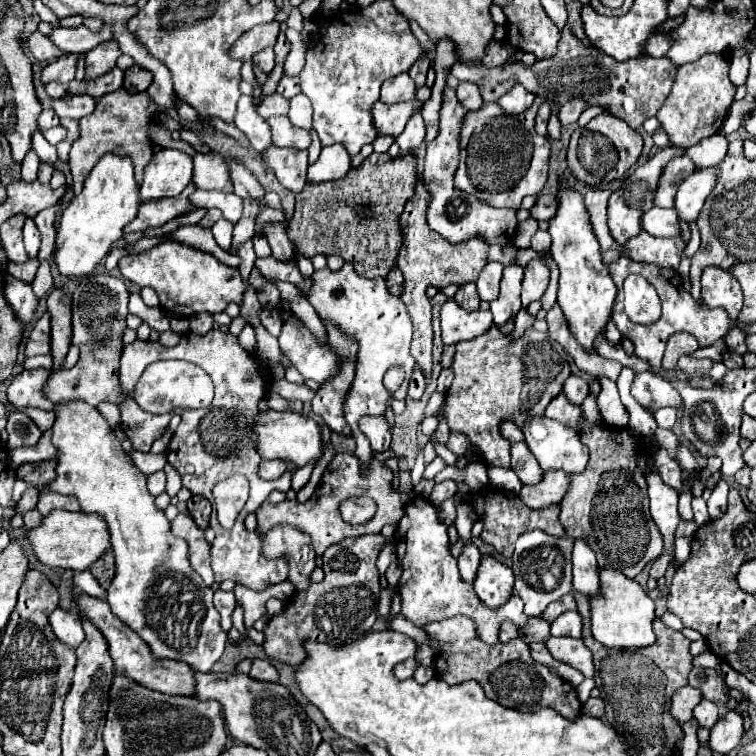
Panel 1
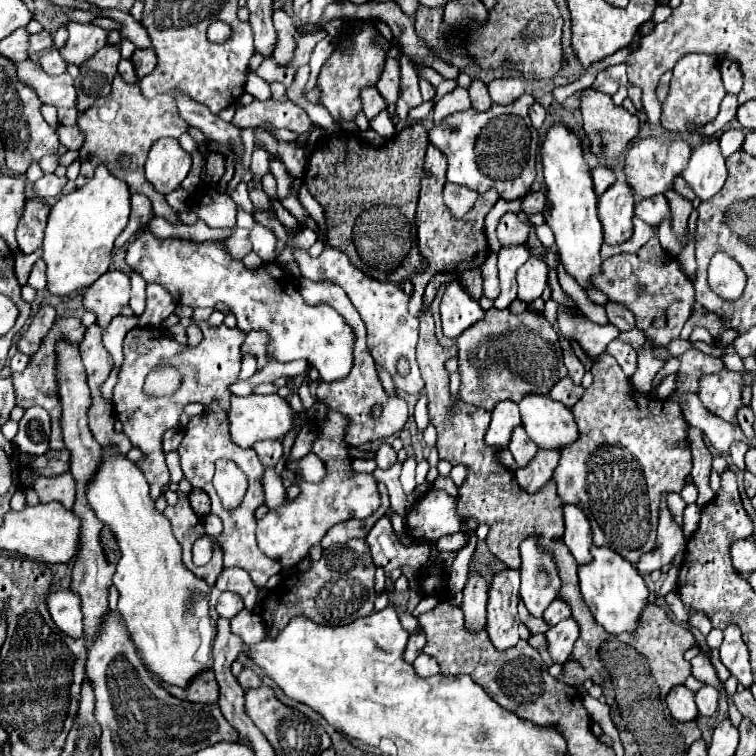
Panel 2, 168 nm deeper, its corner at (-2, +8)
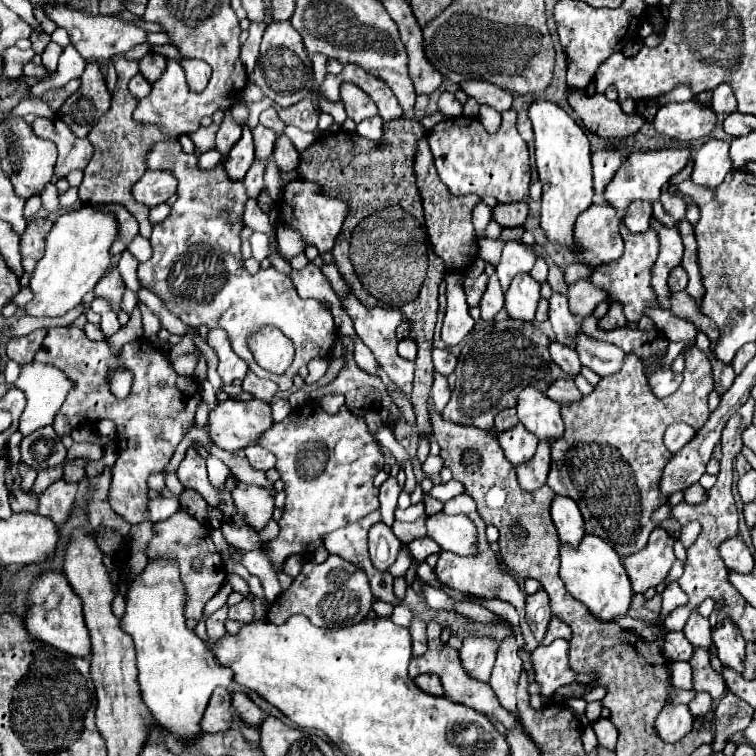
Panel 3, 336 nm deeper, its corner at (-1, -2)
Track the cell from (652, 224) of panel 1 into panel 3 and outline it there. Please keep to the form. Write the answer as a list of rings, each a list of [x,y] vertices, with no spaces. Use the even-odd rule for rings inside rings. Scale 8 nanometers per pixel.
[[[637,200],[637,202],[631,202],[627,212],[625,212],[625,226],[631,230],[631,232],[643,232],[649,228],[649,220],[651,220],[651,202],[643,202],[643,200]]]

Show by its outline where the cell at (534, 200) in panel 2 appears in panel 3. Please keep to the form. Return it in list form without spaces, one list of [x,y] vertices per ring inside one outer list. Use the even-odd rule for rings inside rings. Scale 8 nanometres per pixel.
[[[527,202],[519,204],[497,204],[491,212],[491,220],[497,222],[501,228],[517,228],[525,222],[529,214]]]

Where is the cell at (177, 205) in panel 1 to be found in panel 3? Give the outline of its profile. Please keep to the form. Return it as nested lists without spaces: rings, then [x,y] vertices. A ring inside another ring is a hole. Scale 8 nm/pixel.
[[[99,204],[95,208],[115,214],[117,224],[119,224],[119,234],[117,234],[113,246],[111,246],[111,254],[113,256],[121,254],[129,246],[129,242],[137,236],[137,222],[135,222],[135,218],[131,218],[131,214],[127,210],[123,210],[123,206],[119,206],[119,204]]]

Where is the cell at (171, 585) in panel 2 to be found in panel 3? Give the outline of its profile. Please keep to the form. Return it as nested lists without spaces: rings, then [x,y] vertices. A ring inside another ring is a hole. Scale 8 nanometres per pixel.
[[[155,558],[149,560],[145,572],[135,578],[127,592],[127,610],[121,618],[123,630],[133,638],[135,652],[137,652],[137,668],[139,668],[139,686],[141,696],[153,718],[163,726],[163,730],[169,730],[181,742],[191,742],[195,736],[201,734],[201,718],[207,708],[207,702],[217,686],[229,686],[233,679],[233,671],[230,668],[223,668],[215,662],[211,650],[207,644],[195,636],[193,630],[185,626],[185,614],[183,614],[183,582],[179,578],[179,568],[175,560],[169,558]]]

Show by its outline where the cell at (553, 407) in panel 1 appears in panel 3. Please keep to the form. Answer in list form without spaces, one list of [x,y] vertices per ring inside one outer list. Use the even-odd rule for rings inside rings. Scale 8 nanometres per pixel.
[[[559,378],[551,384],[551,388],[547,390],[547,396],[559,404],[565,404],[565,402],[575,402],[581,398],[581,392],[577,390],[575,382],[571,378]]]

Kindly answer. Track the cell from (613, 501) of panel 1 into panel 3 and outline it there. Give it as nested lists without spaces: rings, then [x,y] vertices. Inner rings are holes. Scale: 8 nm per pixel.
[[[699,348],[687,350],[683,382],[679,390],[667,398],[657,398],[651,392],[639,358],[627,354],[619,372],[601,378],[593,392],[579,402],[561,406],[565,432],[549,440],[551,470],[547,484],[555,494],[573,498],[583,514],[587,534],[605,538],[621,558],[643,550],[653,528],[663,526],[679,538],[681,526],[675,526],[673,520],[661,524],[651,520],[655,508],[667,502],[667,498],[659,494],[659,474],[667,458],[671,458],[671,452],[663,444],[663,432],[675,422],[685,422],[699,430],[709,418],[711,390],[711,362]]]

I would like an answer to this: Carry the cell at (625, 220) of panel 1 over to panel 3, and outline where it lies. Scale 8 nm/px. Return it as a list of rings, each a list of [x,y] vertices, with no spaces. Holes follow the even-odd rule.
[[[607,204],[591,206],[591,210],[579,214],[573,228],[573,242],[579,246],[581,256],[575,256],[575,260],[595,268],[619,258],[623,252],[619,222],[617,210]]]

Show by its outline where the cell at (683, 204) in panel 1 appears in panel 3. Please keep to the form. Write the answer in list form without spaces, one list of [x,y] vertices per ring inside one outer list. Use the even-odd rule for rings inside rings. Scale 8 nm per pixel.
[[[711,138],[705,142],[693,158],[693,174],[691,180],[701,186],[719,186],[725,178],[725,174],[733,168],[731,158],[729,158],[729,142],[725,140],[715,140]]]

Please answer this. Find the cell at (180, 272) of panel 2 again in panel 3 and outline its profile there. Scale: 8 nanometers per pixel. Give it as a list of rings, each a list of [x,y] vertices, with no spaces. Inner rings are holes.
[[[179,140],[155,142],[145,156],[145,166],[149,170],[171,172],[179,186],[177,202],[173,204],[171,214],[153,226],[153,258],[145,264],[139,264],[137,270],[141,286],[157,294],[167,310],[181,318],[187,326],[199,328],[205,324],[209,328],[223,328],[229,336],[229,342],[233,344],[233,352],[249,364],[251,372],[255,372],[259,378],[277,382],[279,390],[293,388],[293,374],[301,366],[307,366],[311,358],[329,358],[337,330],[323,304],[297,296],[289,274],[277,272],[275,268],[267,268],[257,274],[249,274],[245,270],[239,234],[245,226],[243,210],[249,196],[245,192],[243,180],[233,182],[227,176],[225,156],[213,170],[199,170],[195,154],[183,152]],[[263,324],[277,326],[295,344],[293,364],[283,374],[267,374],[267,370],[259,368],[247,346],[247,334]]]

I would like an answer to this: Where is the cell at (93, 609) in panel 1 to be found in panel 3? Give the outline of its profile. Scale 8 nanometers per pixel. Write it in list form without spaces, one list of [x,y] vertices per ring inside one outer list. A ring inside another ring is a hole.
[[[215,688],[205,716],[201,720],[203,732],[215,734],[225,732],[233,726],[233,712],[231,712],[231,694],[225,688]]]

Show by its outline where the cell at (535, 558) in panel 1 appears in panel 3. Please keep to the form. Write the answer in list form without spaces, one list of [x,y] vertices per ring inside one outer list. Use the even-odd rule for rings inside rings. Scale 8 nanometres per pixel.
[[[539,590],[533,596],[527,596],[525,600],[525,608],[527,608],[527,624],[533,630],[535,640],[541,644],[551,620],[551,606],[549,606],[549,598],[545,590]]]

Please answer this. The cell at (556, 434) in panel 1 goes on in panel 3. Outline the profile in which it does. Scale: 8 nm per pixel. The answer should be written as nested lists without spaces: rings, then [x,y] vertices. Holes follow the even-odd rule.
[[[533,386],[523,388],[519,392],[515,408],[519,414],[519,422],[539,440],[557,438],[563,434],[563,420],[559,412],[561,406],[545,392],[535,390]]]

